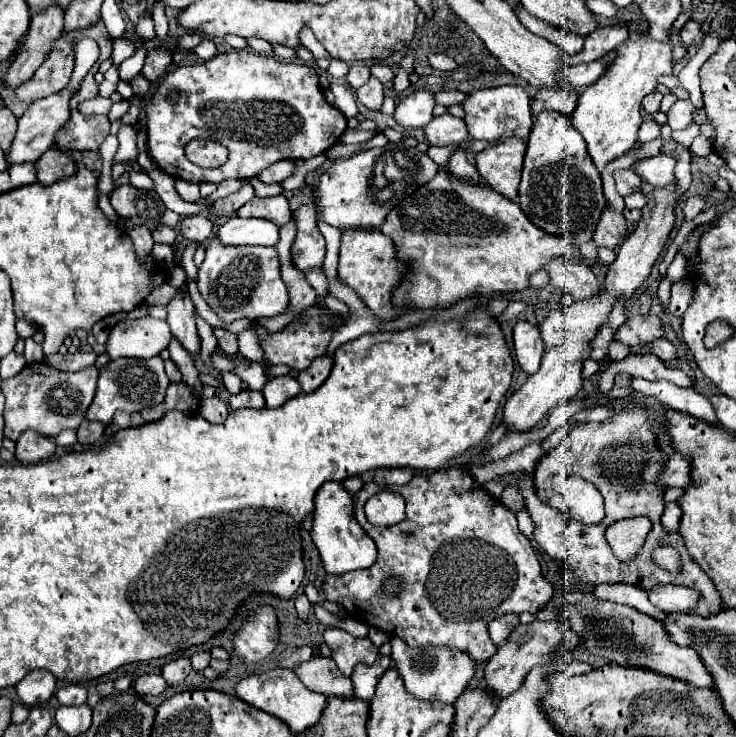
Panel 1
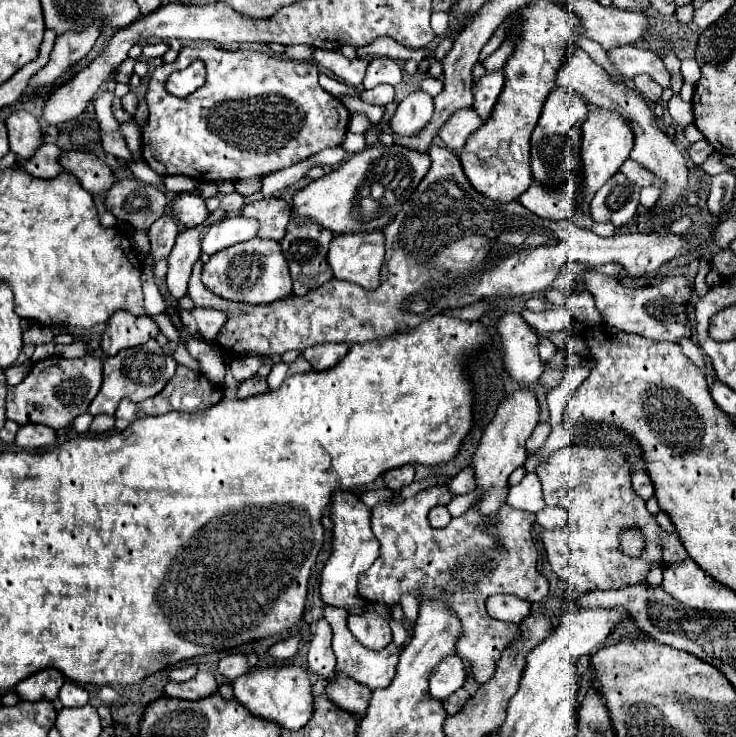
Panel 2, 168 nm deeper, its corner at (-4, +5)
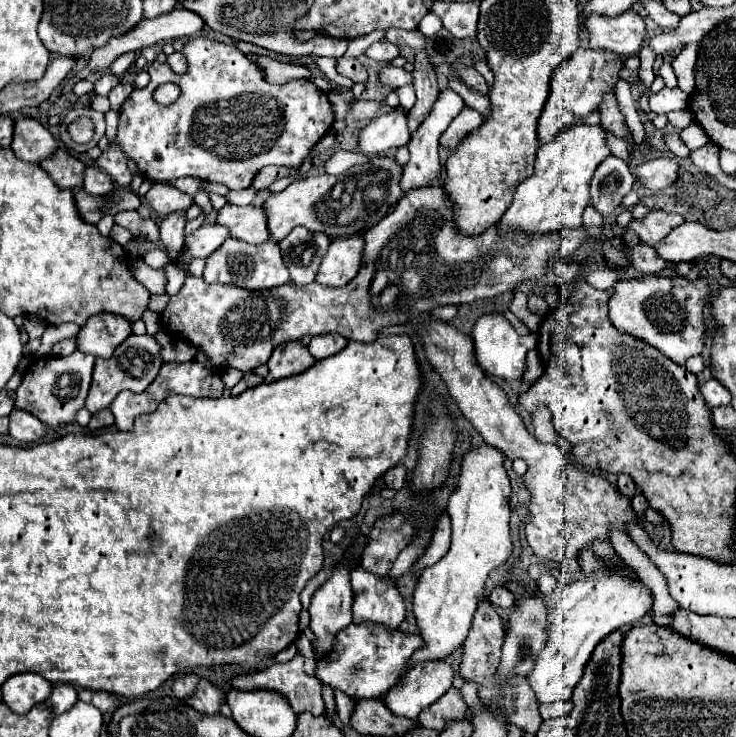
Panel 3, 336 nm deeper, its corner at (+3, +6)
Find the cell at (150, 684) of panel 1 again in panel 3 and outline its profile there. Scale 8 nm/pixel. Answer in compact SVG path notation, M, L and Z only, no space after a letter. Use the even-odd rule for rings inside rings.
M201 679L199 681L199 687L197 687L197 693L189 699L189 705L193 709L197 709L199 713L205 713L205 715L215 715L219 713L219 707L227 701L227 695L225 691L219 691L215 689L209 681Z

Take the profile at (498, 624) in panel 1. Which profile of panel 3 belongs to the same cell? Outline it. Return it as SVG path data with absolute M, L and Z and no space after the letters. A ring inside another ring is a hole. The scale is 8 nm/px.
M497 585L497 587L493 587L491 593L489 593L489 601L491 601L493 605L497 605L497 607L513 607L513 605L515 605L515 595L513 595L509 589Z

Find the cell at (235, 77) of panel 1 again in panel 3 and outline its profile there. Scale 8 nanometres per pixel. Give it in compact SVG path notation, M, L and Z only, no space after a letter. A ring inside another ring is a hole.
M193 37L183 49L183 55L189 61L189 71L185 75L177 75L171 71L167 63L153 61L147 69L151 81L143 89L133 89L125 99L119 111L119 127L115 141L109 141L109 149L105 149L97 159L97 167L113 177L119 185L127 187L131 183L131 173L125 173L125 165L129 159L137 163L137 173L145 179L169 183L179 177L199 177L209 183L225 185L231 191L251 187L253 177L265 165L279 167L299 167L309 147L317 143L333 123L333 109L323 91L319 91L307 79L295 79L285 85L269 85L263 77L263 71L251 63L235 45L225 45L219 41L211 41L207 37ZM165 81L173 81L181 87L181 95L171 105L159 105L153 99L155 87Z

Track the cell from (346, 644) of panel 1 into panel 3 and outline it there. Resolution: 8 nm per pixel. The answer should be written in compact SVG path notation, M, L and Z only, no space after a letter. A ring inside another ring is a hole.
M361 565L351 571L353 589L353 623L373 621L389 629L397 629L407 609L397 583L391 577L379 577Z

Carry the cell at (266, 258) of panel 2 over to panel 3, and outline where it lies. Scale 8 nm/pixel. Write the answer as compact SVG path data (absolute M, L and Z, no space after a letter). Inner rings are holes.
M229 237L221 245L221 249L217 249L217 253L211 253L211 257L207 259L203 279L207 283L235 283L245 289L261 291L261 289L271 289L271 287L287 283L289 269L285 267L281 253L279 253L279 245L273 239L269 239L261 245L249 245L249 243Z

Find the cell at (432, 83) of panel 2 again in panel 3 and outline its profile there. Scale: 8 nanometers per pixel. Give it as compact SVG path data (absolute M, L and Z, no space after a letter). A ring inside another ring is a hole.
M383 67L379 73L379 81L397 89L397 87L403 87L403 85L411 85L413 83L413 77L411 73L407 73L405 69L399 69L399 67Z

